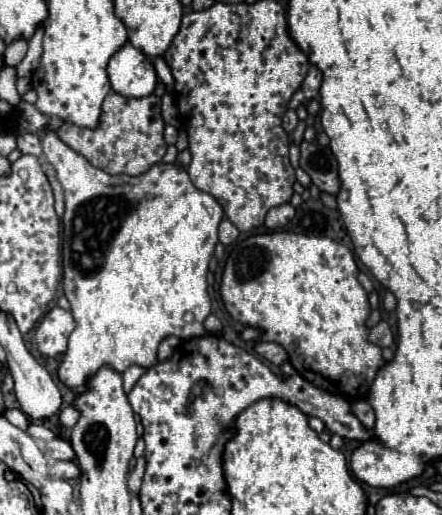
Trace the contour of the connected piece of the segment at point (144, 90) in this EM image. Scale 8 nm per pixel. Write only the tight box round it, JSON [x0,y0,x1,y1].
[108,43,158,97]

